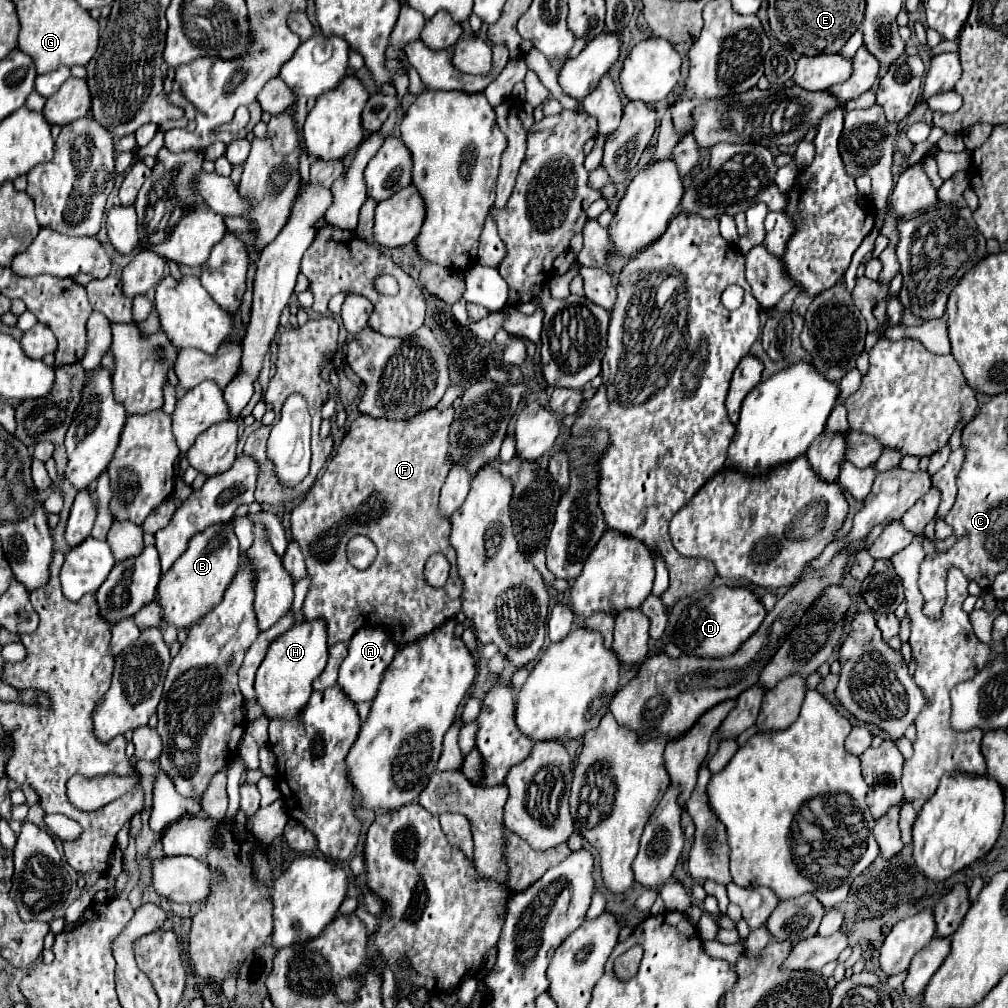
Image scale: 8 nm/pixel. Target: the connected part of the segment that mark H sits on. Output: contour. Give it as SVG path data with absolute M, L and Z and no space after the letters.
M323 618L303 620L269 644L267 654L255 676L255 692L267 718L293 718L303 710L311 696L313 680L327 666L327 650L329 646Z

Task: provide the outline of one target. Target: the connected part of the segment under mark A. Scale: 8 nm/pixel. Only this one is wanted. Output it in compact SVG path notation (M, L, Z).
M365 626L357 630L357 634L353 634L353 638L349 640L349 654L339 668L339 682L337 682L343 688L343 692L349 696L349 700L363 702L375 698L377 688L381 684L381 676L385 668L391 664L395 650L397 644L393 642L393 636L389 634L389 630L381 626L369 626L369 628Z

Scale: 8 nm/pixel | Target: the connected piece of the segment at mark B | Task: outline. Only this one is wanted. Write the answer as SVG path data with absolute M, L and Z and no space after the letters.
M233 520L213 524L203 532L195 534L189 540L185 554L181 554L181 558L171 566L171 570L161 576L157 594L163 606L163 620L175 624L177 628L187 628L193 622L197 622L201 616L205 616L213 606L221 602L225 588L239 570L239 564L241 550L239 540L233 532Z

